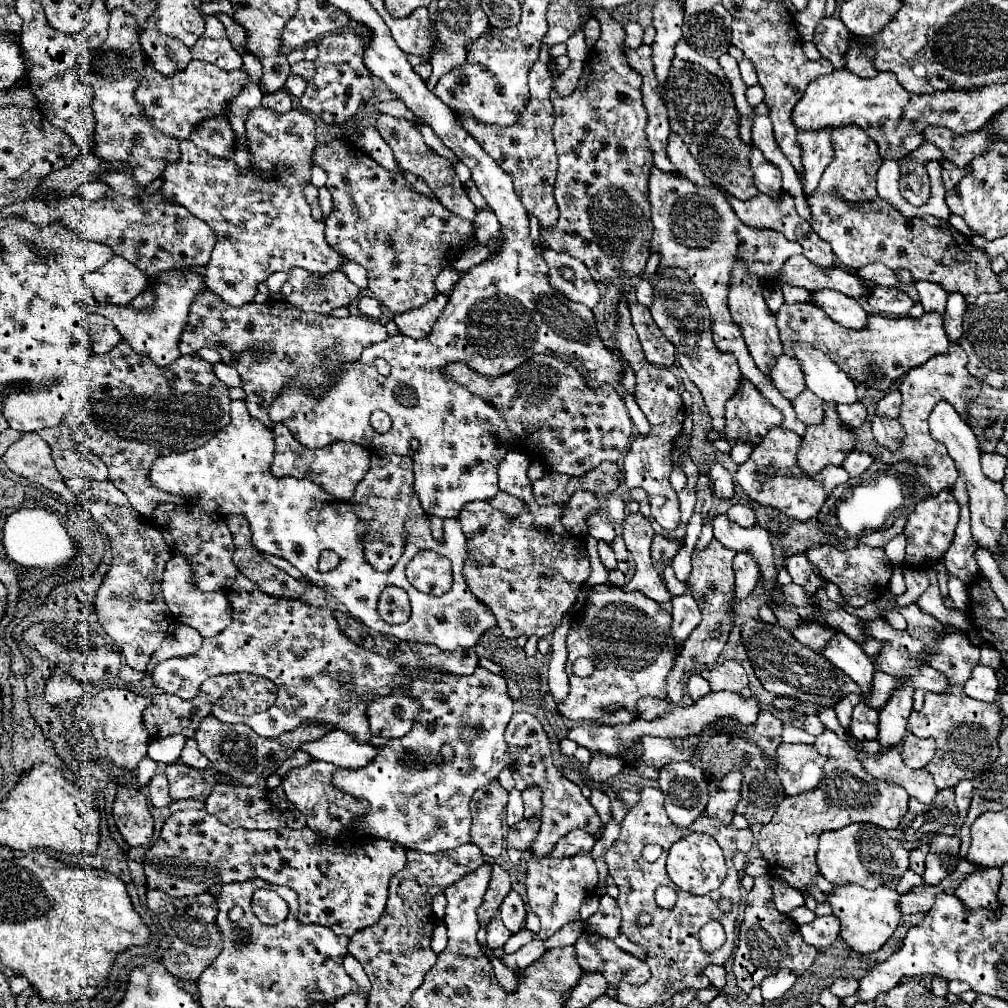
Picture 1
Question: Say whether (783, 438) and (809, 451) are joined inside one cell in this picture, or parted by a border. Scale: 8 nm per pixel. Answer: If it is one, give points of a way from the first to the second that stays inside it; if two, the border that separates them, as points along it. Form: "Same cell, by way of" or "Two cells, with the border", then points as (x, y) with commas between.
Two cells, with the border (802, 438), (802, 445), (798, 448), (797, 461), (804, 474), (817, 474), (819, 471), (824, 470), (825, 467), (832, 465), (842, 466)

